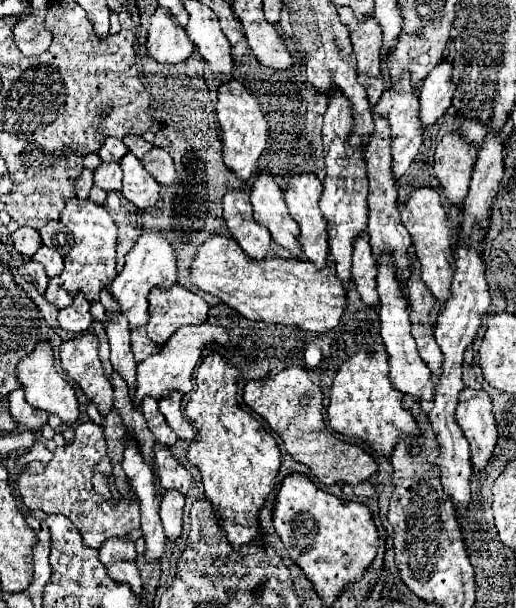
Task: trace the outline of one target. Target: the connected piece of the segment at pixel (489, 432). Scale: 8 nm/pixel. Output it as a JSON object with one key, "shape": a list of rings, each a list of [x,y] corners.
{"shape":[[[463,388],[457,402],[455,420],[471,444],[471,462],[485,468],[497,444],[497,422],[491,412],[491,398],[485,390]]]}

